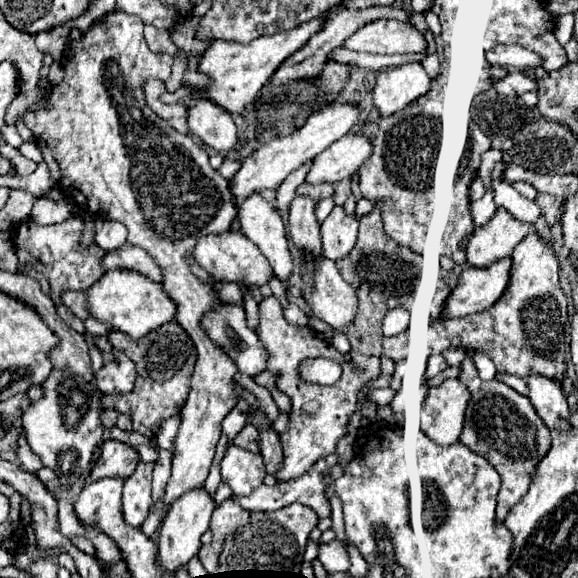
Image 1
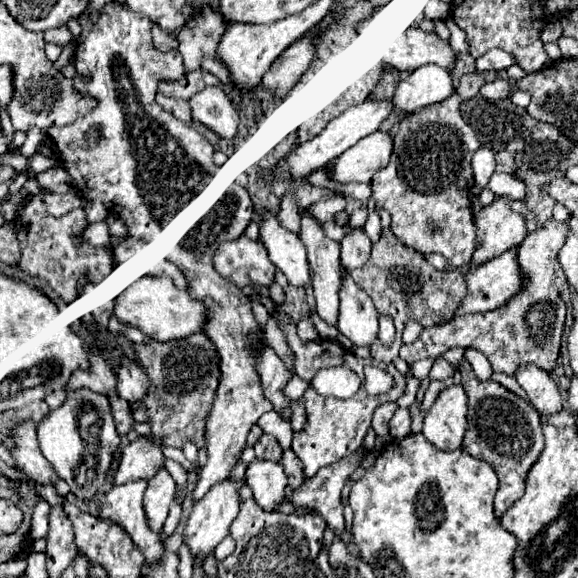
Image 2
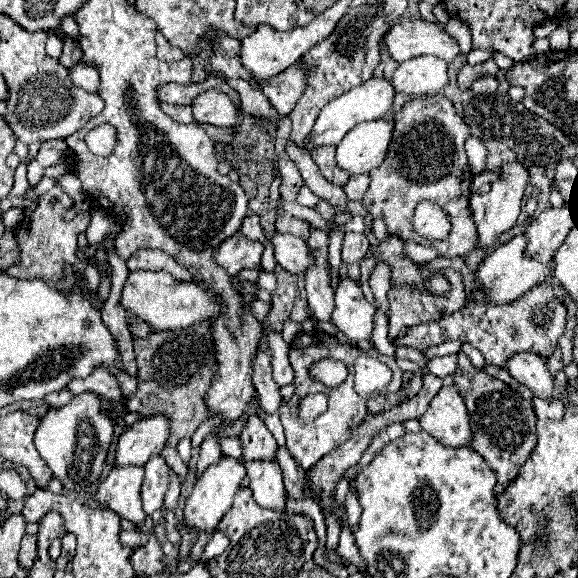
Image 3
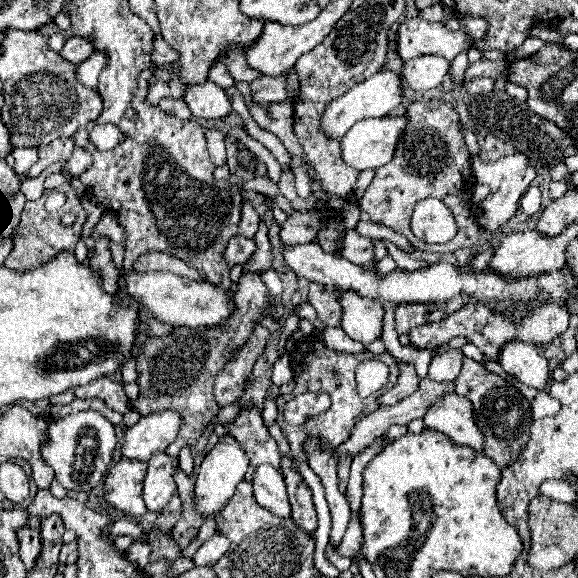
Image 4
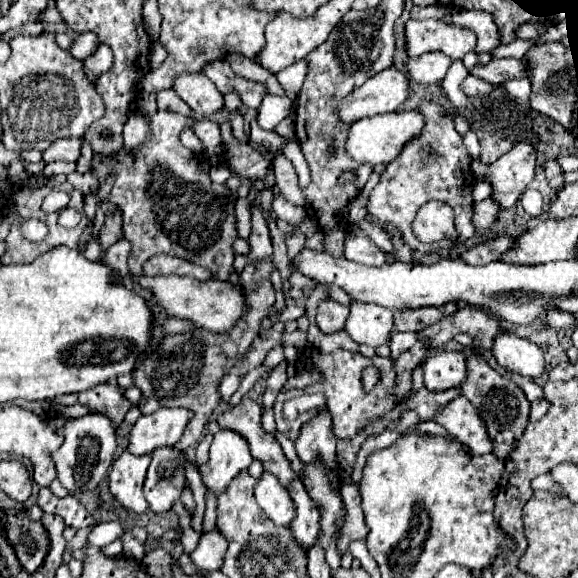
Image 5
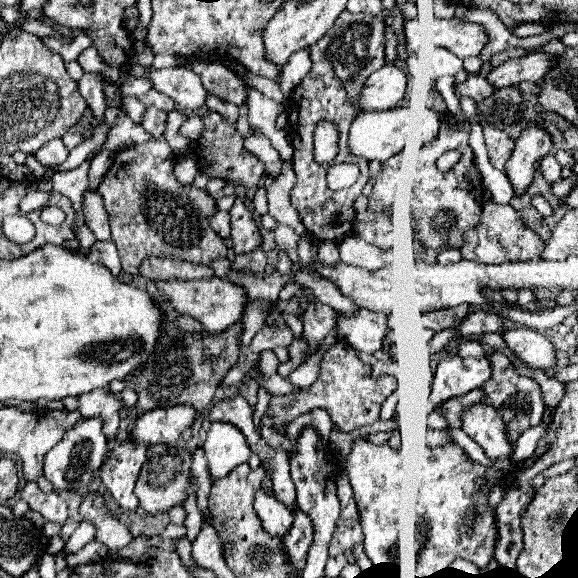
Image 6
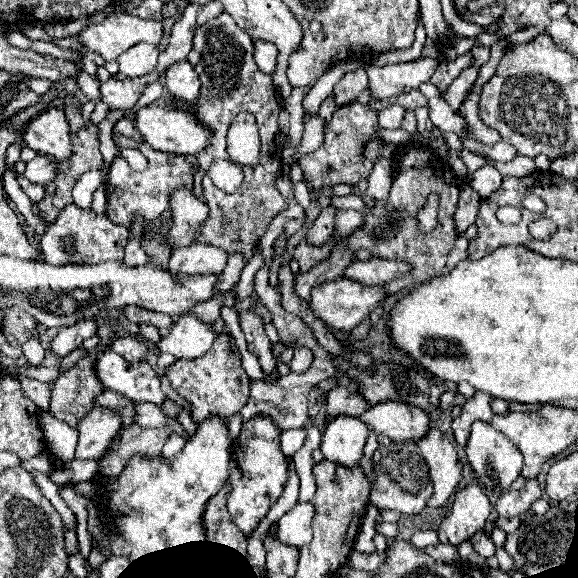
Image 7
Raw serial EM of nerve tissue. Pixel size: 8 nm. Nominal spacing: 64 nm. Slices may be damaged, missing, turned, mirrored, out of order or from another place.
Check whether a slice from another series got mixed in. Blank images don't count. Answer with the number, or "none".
none

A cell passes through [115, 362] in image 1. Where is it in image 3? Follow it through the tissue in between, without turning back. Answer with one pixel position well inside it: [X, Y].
[130, 385]

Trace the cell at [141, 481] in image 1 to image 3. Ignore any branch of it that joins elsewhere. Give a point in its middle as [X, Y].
[156, 485]

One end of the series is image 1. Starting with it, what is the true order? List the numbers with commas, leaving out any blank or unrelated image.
1, 2, 3, 4, 5, 6, 7

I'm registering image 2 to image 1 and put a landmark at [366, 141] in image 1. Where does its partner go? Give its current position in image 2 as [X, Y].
[380, 148]

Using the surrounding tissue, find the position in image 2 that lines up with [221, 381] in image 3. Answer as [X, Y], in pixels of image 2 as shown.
[232, 393]

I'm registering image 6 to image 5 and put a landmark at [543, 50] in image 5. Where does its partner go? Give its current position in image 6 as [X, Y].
[548, 50]

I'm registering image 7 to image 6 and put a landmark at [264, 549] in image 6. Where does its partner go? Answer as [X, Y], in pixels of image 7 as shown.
[310, 549]

